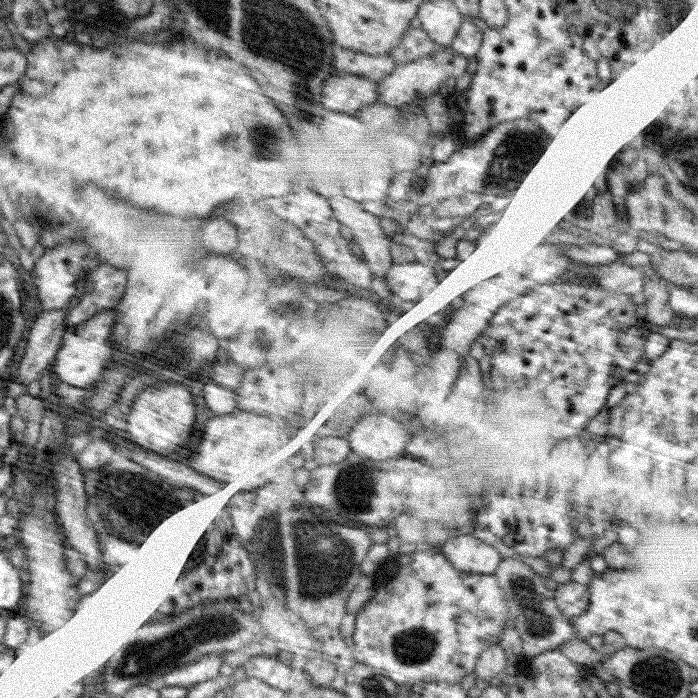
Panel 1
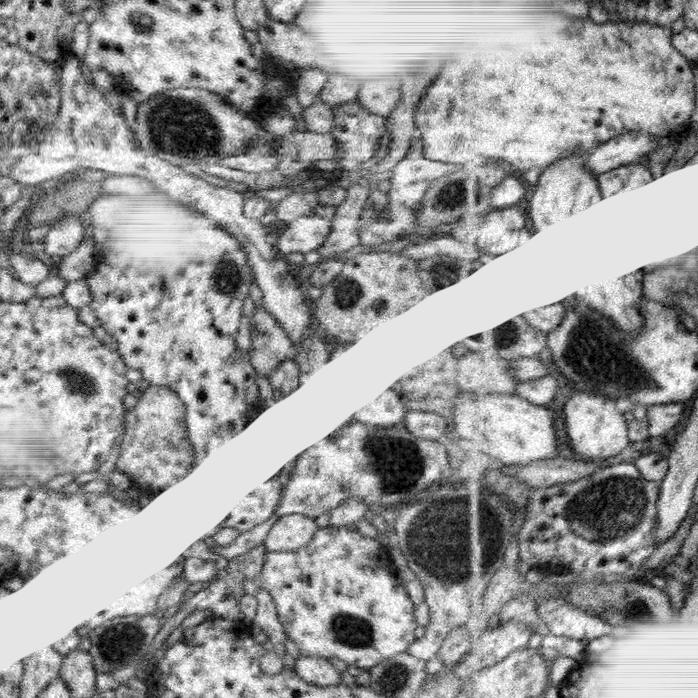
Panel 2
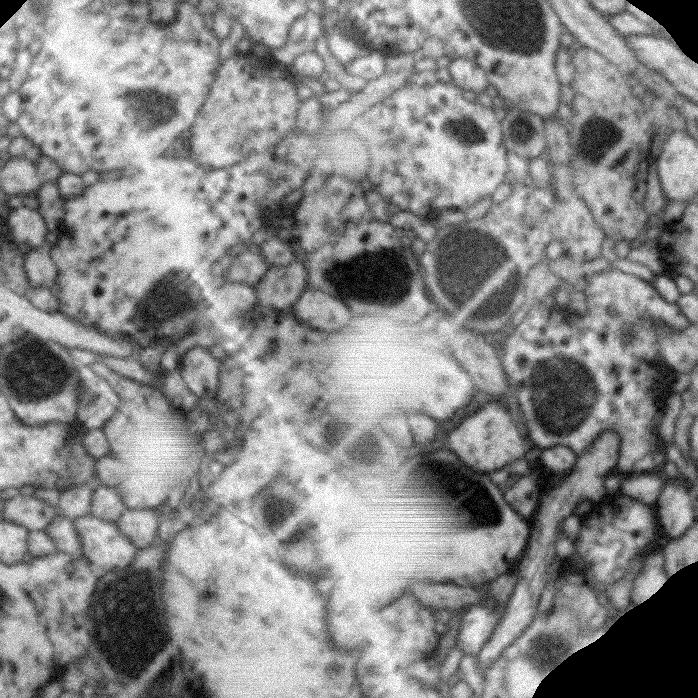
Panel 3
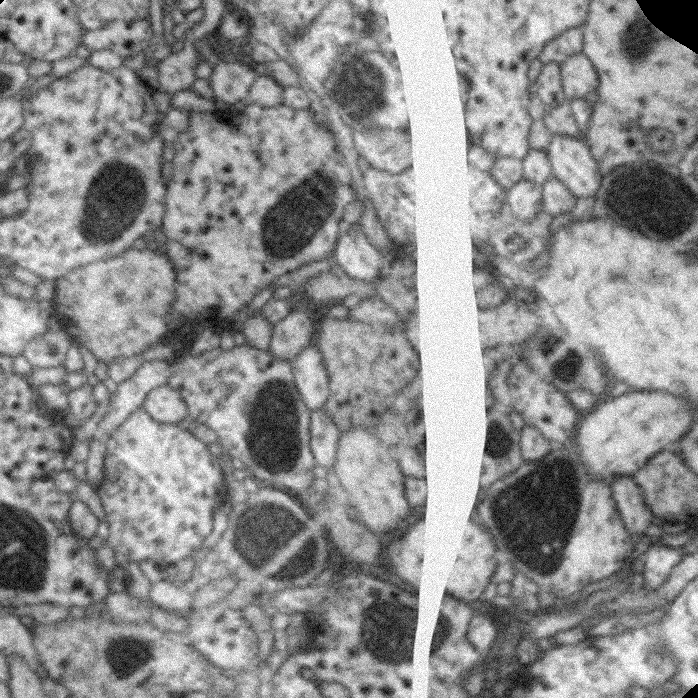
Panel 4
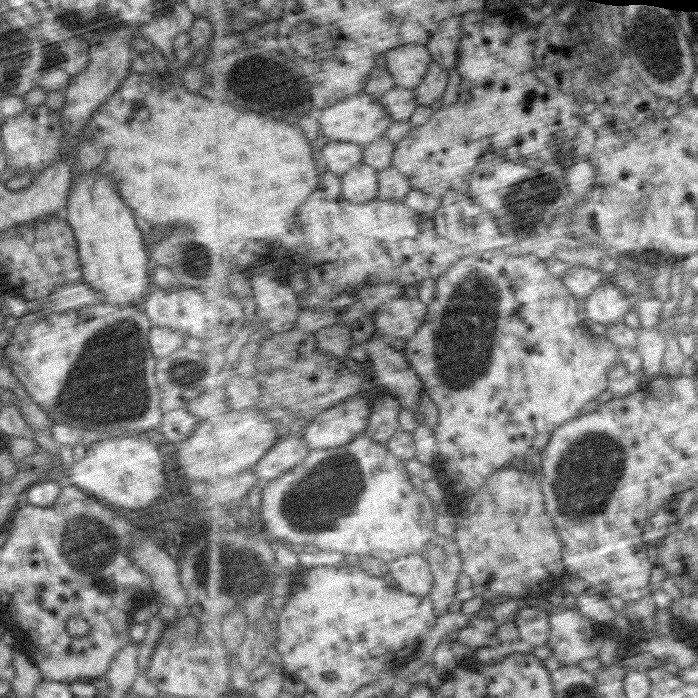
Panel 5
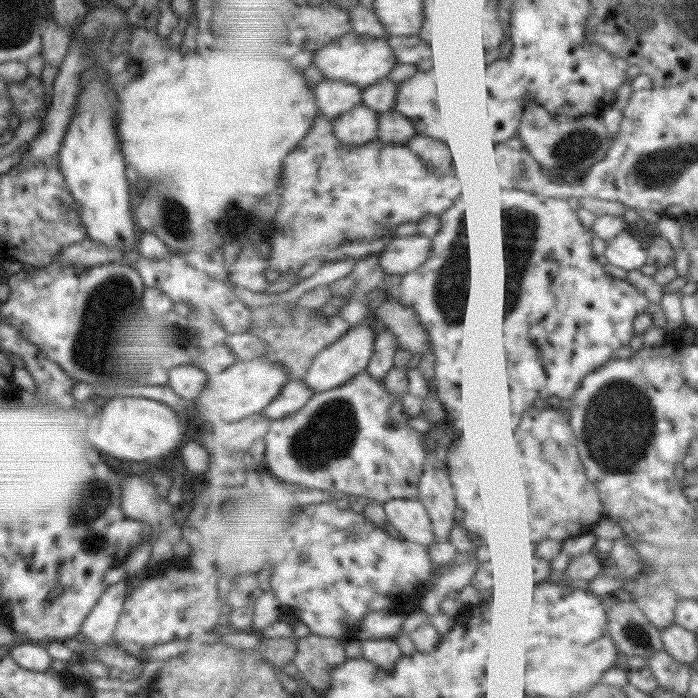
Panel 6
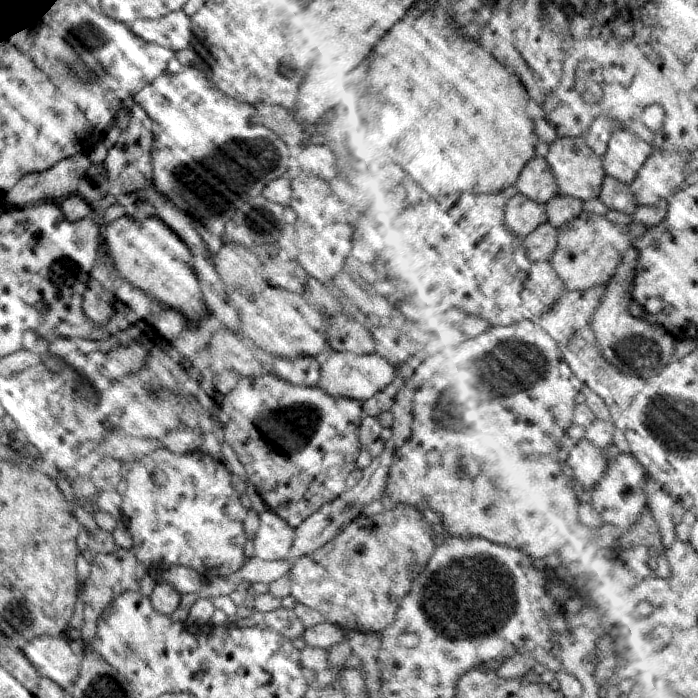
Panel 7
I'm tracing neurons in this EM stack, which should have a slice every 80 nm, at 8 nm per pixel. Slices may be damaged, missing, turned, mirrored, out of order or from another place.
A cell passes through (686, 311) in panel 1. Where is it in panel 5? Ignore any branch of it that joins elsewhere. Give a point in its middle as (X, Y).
(608, 305)

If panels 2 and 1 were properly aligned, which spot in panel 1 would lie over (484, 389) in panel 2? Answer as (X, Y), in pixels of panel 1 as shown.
(275, 405)

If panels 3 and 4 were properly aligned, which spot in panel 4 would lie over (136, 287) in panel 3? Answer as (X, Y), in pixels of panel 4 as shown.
(283, 193)

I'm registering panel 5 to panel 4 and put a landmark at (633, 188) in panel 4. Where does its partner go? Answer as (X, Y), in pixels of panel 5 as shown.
(288, 90)

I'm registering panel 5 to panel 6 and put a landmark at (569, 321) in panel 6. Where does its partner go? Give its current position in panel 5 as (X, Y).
(545, 380)

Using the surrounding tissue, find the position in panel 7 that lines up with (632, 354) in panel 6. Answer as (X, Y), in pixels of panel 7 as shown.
(536, 560)

